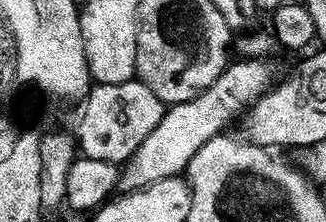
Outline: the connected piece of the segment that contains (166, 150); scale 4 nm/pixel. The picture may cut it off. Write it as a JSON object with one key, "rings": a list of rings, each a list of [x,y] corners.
{"rings":[[[267,58],[248,59],[230,63],[225,71],[216,78],[197,97],[184,103],[170,105],[161,121],[152,132],[141,142],[139,148],[129,160],[130,166],[137,166],[137,185],[147,186],[159,179],[172,178],[180,175],[192,157],[219,133],[227,124],[239,117],[276,83],[280,77],[278,66]]]}

